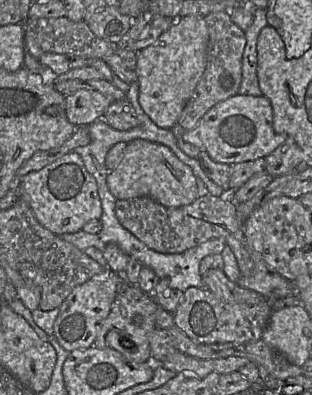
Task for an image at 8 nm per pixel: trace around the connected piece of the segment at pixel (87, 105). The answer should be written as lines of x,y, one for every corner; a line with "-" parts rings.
82,89
66,96
66,115
75,126
88,126
104,113
113,101
96,90

